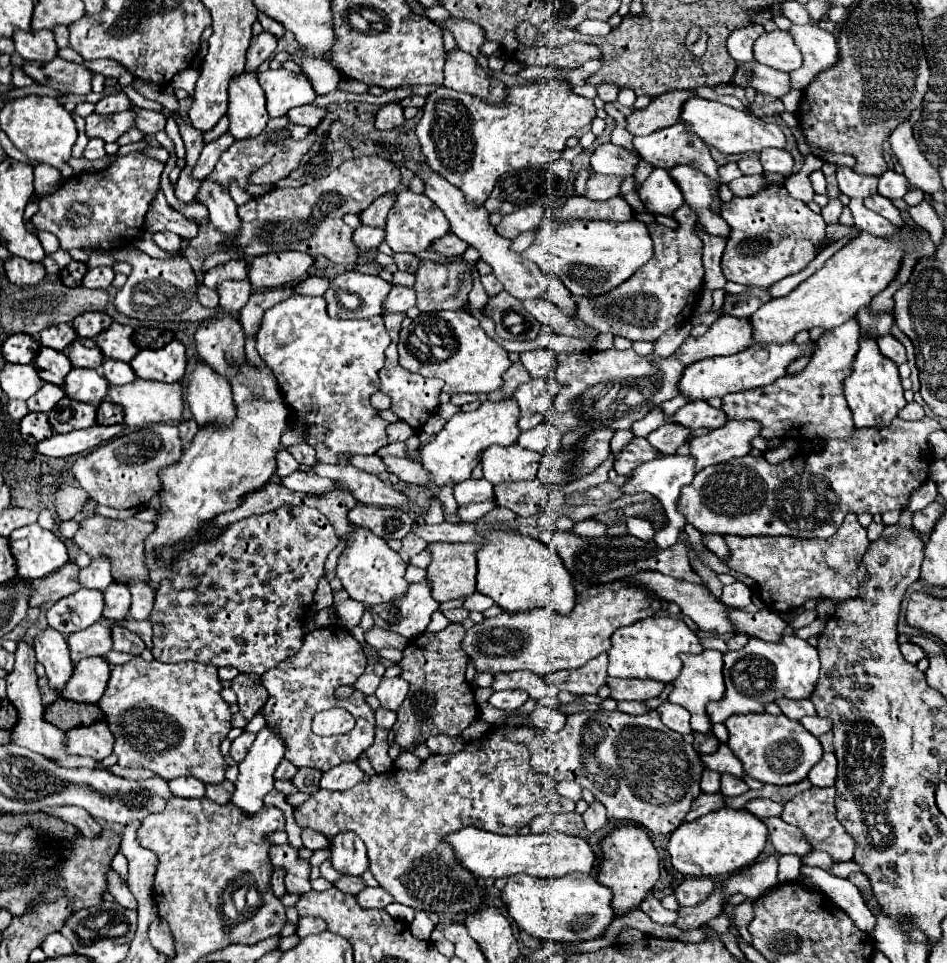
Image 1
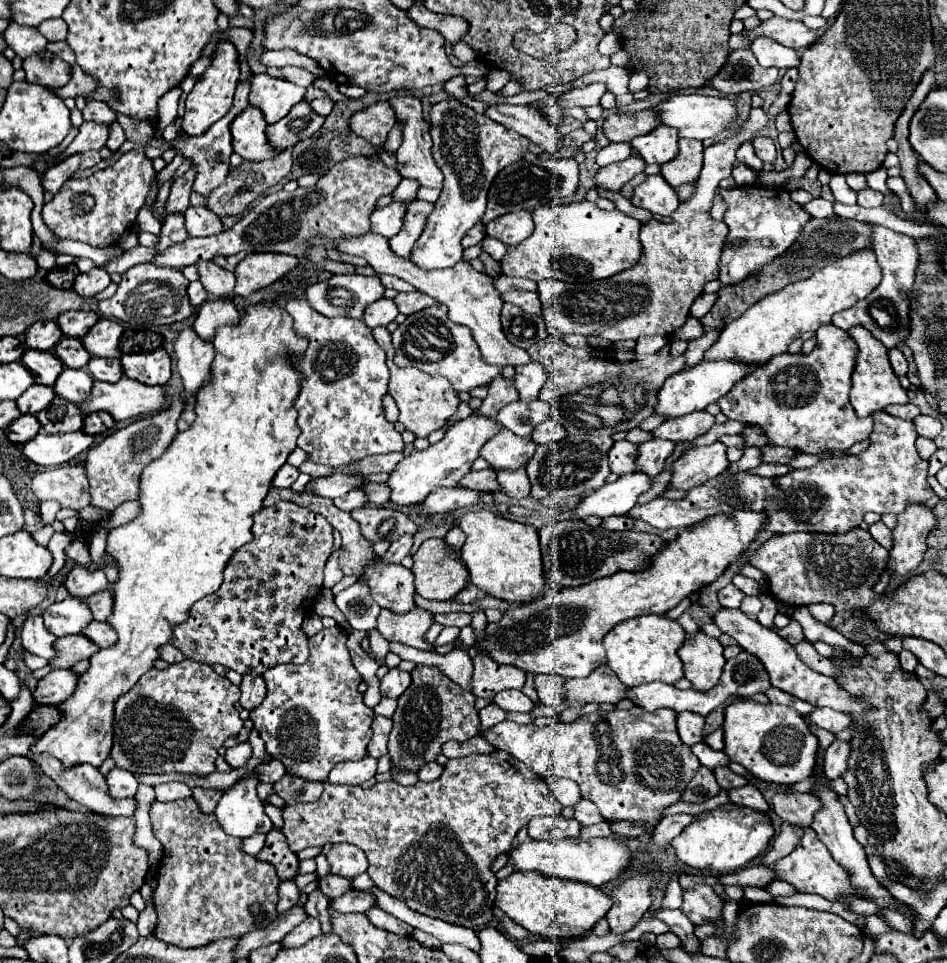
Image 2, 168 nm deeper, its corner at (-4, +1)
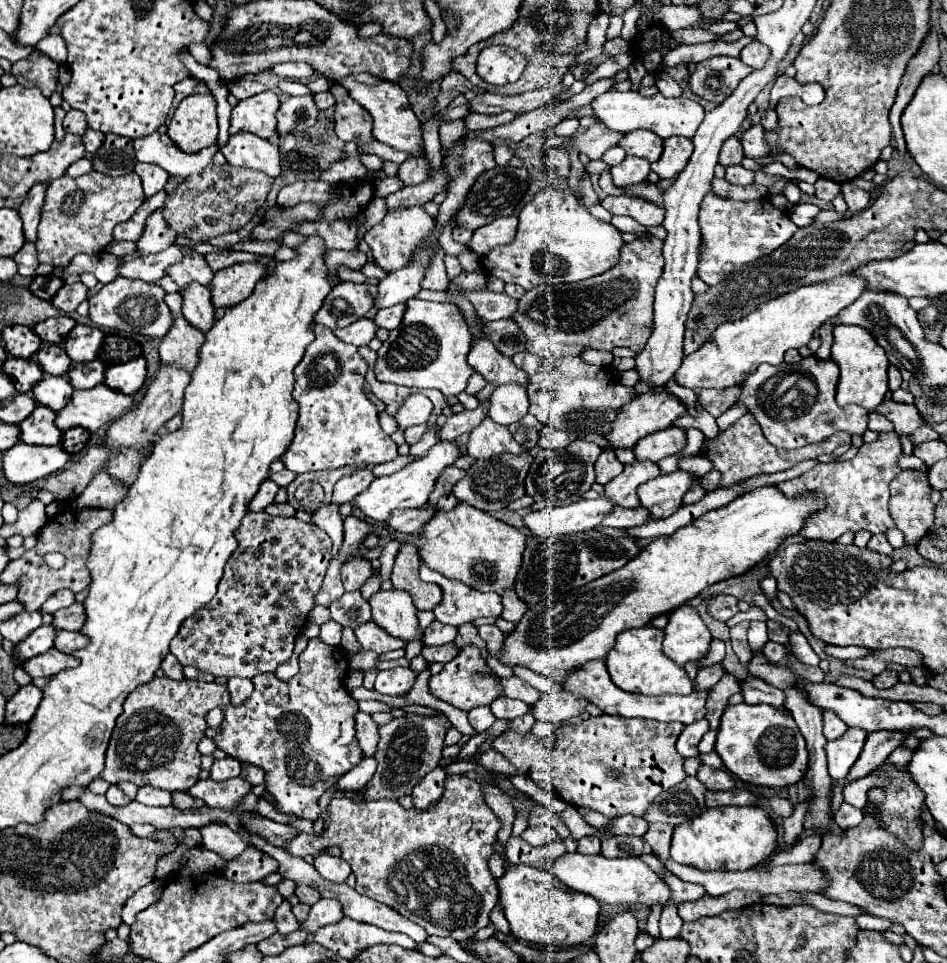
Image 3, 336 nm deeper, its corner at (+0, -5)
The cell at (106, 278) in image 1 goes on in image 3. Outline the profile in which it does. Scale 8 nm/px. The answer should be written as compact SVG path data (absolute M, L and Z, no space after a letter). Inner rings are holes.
M82 282L72 284L72 286L64 284L50 302L52 302L52 306L58 306L58 310L62 310L62 312L74 312L78 308L78 304L86 300L86 292L88 292L88 288Z

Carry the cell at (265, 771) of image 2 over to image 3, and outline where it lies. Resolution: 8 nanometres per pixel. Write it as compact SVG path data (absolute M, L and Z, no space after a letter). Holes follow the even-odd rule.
M248 766L248 768L242 768L242 774L240 774L244 780L248 780L250 784L262 784L262 778L264 778L264 774L262 774L262 770L258 770L258 766Z

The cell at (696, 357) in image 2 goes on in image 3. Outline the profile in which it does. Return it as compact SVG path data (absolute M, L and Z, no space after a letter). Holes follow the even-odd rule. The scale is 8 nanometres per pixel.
M672 380L666 384L670 390L672 390L672 394L682 402L682 404L686 404L688 408L690 406L696 406L696 392L692 392L692 390L686 390L686 388L682 388L682 386L678 386L678 384L674 384Z

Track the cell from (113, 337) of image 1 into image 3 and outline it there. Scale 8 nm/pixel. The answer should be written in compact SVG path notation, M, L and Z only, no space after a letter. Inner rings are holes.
M76 324L64 338L62 348L70 356L70 360L86 362L98 356L102 340L104 340L102 330L94 326L86 326L86 324Z

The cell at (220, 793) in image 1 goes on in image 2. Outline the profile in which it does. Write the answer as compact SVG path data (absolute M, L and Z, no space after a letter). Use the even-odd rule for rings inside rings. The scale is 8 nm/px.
M192 788L192 796L194 796L194 800L200 802L204 812L212 812L216 808L218 800L222 798L222 792L220 790L216 792L212 788Z

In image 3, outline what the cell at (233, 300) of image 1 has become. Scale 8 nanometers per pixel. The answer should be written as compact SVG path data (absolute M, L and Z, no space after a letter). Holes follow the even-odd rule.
M182 246L184 258L180 262L168 266L166 276L170 276L180 288L188 286L190 282L202 282L204 286L208 286L214 272L210 270L210 266L206 266L204 256L200 256L194 248L188 254L186 254L186 250L190 250L190 246Z

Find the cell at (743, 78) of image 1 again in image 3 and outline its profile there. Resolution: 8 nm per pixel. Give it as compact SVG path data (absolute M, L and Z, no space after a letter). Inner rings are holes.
M714 56L694 64L694 68L690 70L688 86L698 98L720 104L750 72L752 68L742 64L740 58Z

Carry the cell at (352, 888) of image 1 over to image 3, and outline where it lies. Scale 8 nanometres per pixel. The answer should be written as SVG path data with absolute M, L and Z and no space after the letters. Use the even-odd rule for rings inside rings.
M304 884L296 886L296 892L294 892L294 894L298 896L300 902L306 902L306 904L310 904L310 906L320 900L320 894L318 894L312 886L304 886Z

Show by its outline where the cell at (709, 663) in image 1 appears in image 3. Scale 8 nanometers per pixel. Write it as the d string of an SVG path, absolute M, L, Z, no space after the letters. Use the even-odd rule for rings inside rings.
M690 604L672 610L668 614L668 624L662 632L662 652L680 666L704 658L712 642L710 630L702 622L696 608L692 608Z

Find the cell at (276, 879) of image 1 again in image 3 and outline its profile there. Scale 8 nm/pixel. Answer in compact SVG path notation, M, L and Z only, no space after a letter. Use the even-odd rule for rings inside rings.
M284 902L284 904L276 910L274 920L276 920L276 926L278 926L278 932L280 932L280 934L290 934L290 932L294 932L294 930L300 928L300 924L298 924L298 920L294 918L294 914L292 914L290 908L292 908L292 906L290 906L288 902Z

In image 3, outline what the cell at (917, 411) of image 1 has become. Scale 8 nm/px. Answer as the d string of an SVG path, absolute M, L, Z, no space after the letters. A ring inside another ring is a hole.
M872 412L872 414L870 414L870 422L868 422L868 430L872 430L872 432L890 432L892 426L890 426L890 422L886 420L886 416Z

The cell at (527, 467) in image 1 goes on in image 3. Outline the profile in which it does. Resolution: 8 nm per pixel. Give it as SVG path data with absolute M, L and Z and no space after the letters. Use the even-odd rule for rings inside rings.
M488 416L470 432L468 444L466 444L466 452L472 458L492 458L494 454L504 454L504 452L512 452L512 454L522 454L526 452L526 448L522 448L512 434L508 432L506 426L498 426L494 424Z

